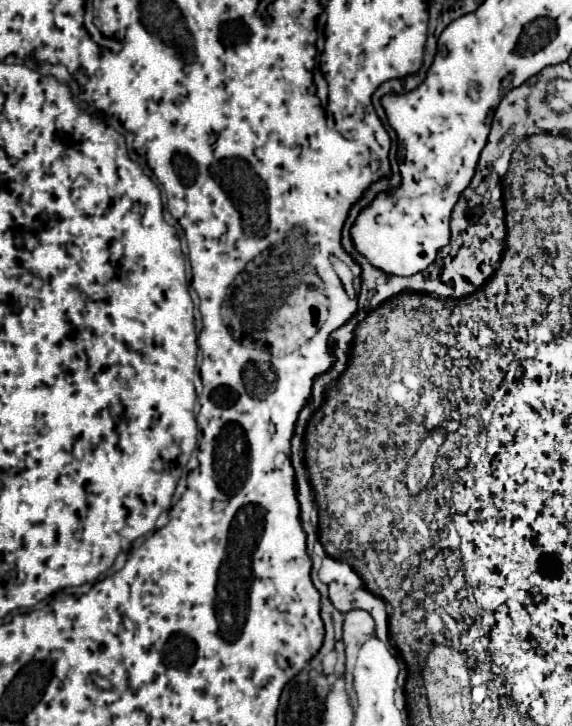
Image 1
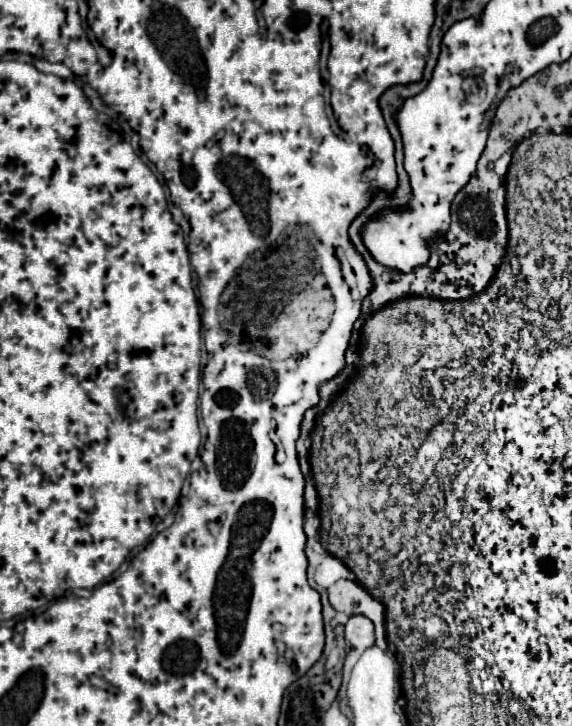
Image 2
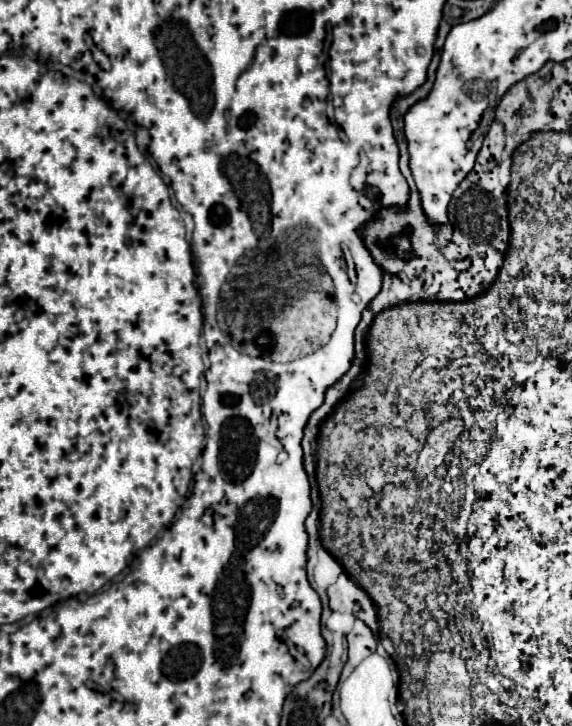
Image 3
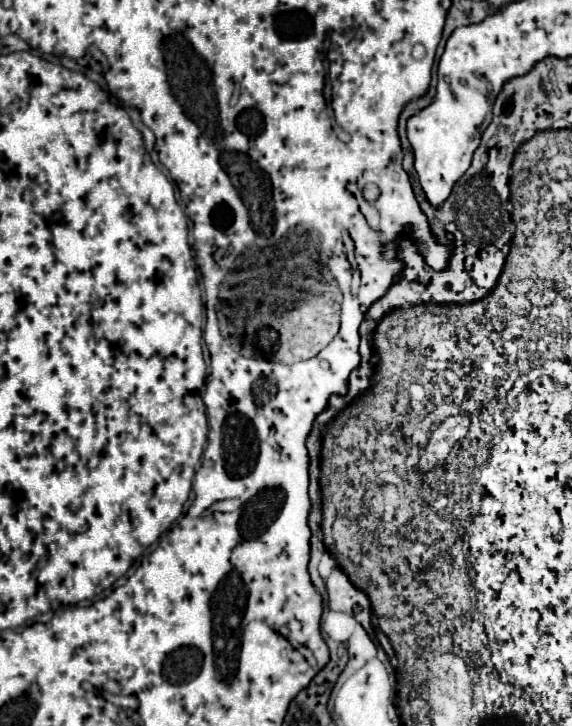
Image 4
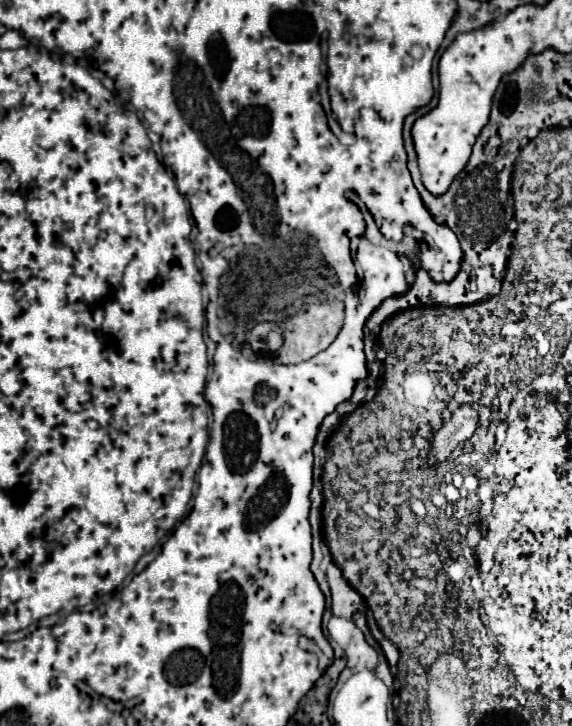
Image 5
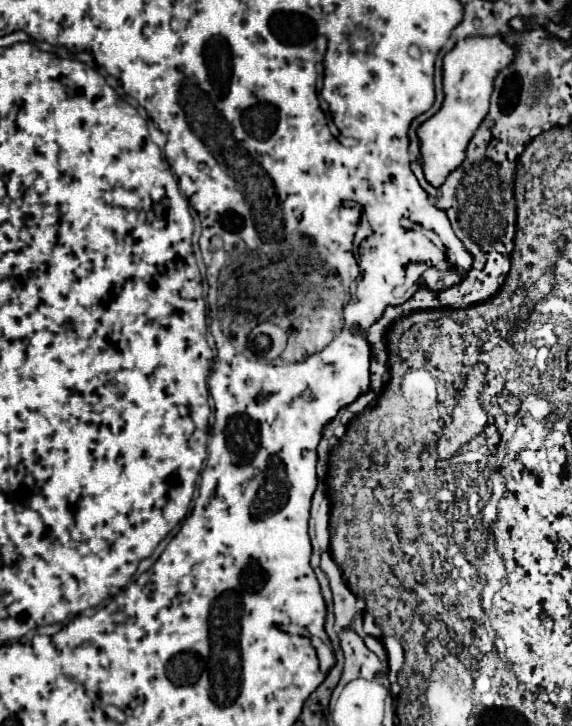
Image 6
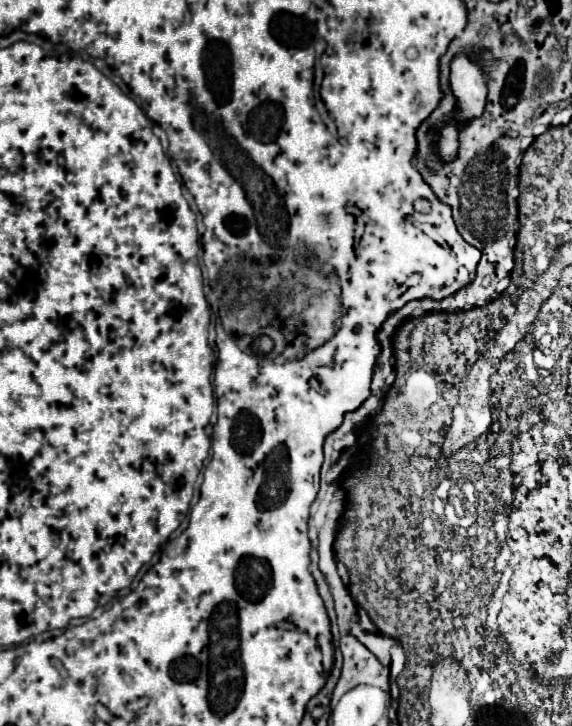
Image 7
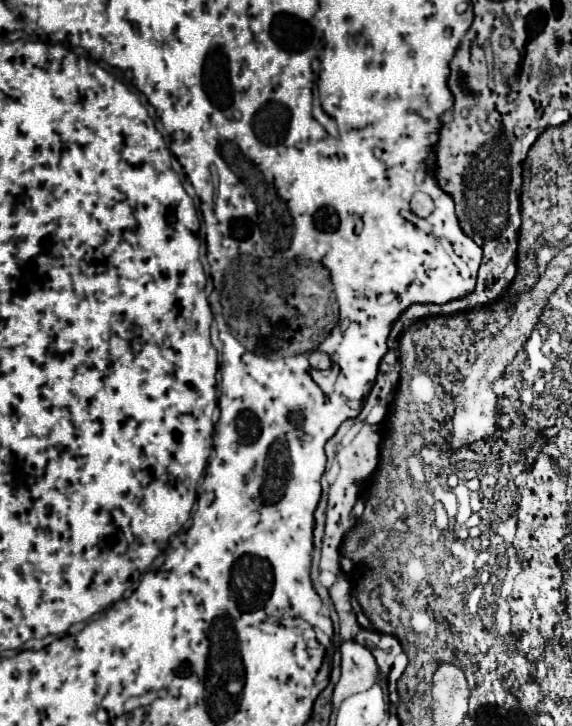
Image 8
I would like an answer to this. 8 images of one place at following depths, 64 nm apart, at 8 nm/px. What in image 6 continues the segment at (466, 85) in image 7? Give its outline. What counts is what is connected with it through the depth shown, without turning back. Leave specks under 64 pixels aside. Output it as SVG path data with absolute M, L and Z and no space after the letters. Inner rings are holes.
M500 36L464 38L454 46L450 54L444 56L444 104L430 120L426 120L418 128L418 136L422 142L424 176L430 184L440 186L444 178L464 160L468 140L488 114L492 82L496 74L512 62L512 58L514 48L510 48Z

